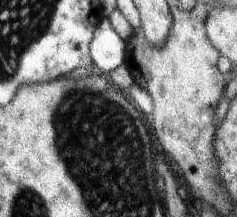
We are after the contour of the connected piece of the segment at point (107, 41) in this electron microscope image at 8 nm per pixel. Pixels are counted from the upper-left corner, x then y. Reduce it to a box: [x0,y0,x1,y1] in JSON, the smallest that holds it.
[89,16,125,75]

